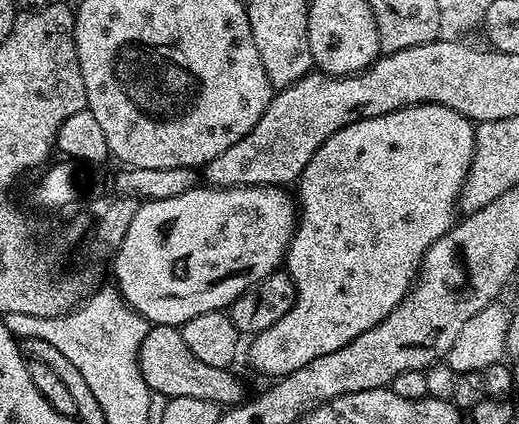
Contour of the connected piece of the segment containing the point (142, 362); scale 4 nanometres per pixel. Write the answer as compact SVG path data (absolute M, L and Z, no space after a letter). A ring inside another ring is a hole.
M153 325L147 331L147 339L139 347L139 367L147 387L154 394L162 393L162 398L186 397L187 399L207 399L211 403L222 407L232 407L241 404L246 400L245 385L233 374L232 368L211 367L207 363L202 363L194 353L183 343L183 335L176 325Z

